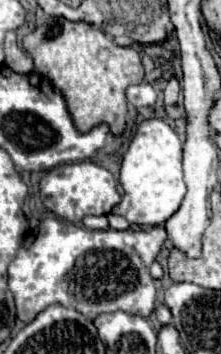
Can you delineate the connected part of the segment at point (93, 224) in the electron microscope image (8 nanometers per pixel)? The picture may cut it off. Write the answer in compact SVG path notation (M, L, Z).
M87 216L83 220L83 226L91 228L91 230L107 230L109 228L109 218L107 216Z

